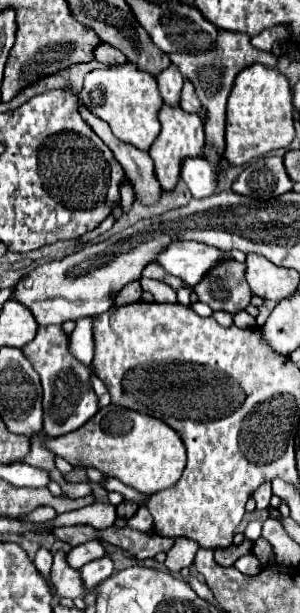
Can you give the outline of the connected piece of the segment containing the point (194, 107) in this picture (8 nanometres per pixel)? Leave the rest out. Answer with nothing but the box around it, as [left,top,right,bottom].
[181,80,203,118]

